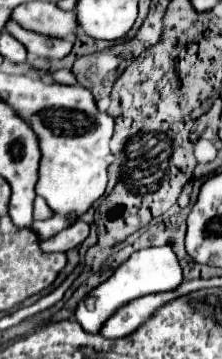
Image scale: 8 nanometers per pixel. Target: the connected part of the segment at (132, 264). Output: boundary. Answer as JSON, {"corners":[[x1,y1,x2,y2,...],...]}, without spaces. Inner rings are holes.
{"corners":[[149,247,149,249,141,249,135,251,127,261,123,261,113,275,103,281,101,285,97,285,91,295,95,297,95,307,89,311,85,307,83,301,79,301,77,309,75,309,75,319,81,323,81,327,89,333,99,333,101,323,105,323,105,319,109,319,109,315,113,315,113,311,117,311,117,307,121,307,121,303,129,303,129,299,137,299,141,295,149,295,149,293,159,293,159,291,171,291,173,287,177,287,183,281,181,275,181,265,175,257,175,253,171,251,171,247]]}

